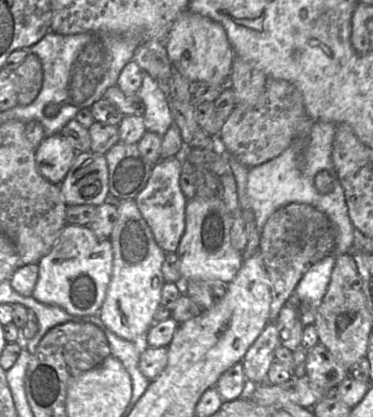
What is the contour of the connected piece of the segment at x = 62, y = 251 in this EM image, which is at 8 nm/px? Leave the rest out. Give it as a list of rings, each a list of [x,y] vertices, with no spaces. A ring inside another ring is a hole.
[[[66,224],[38,265],[38,280],[32,293],[34,299],[59,306],[71,315],[99,313],[112,276],[113,252],[109,239],[97,238],[88,226]]]

